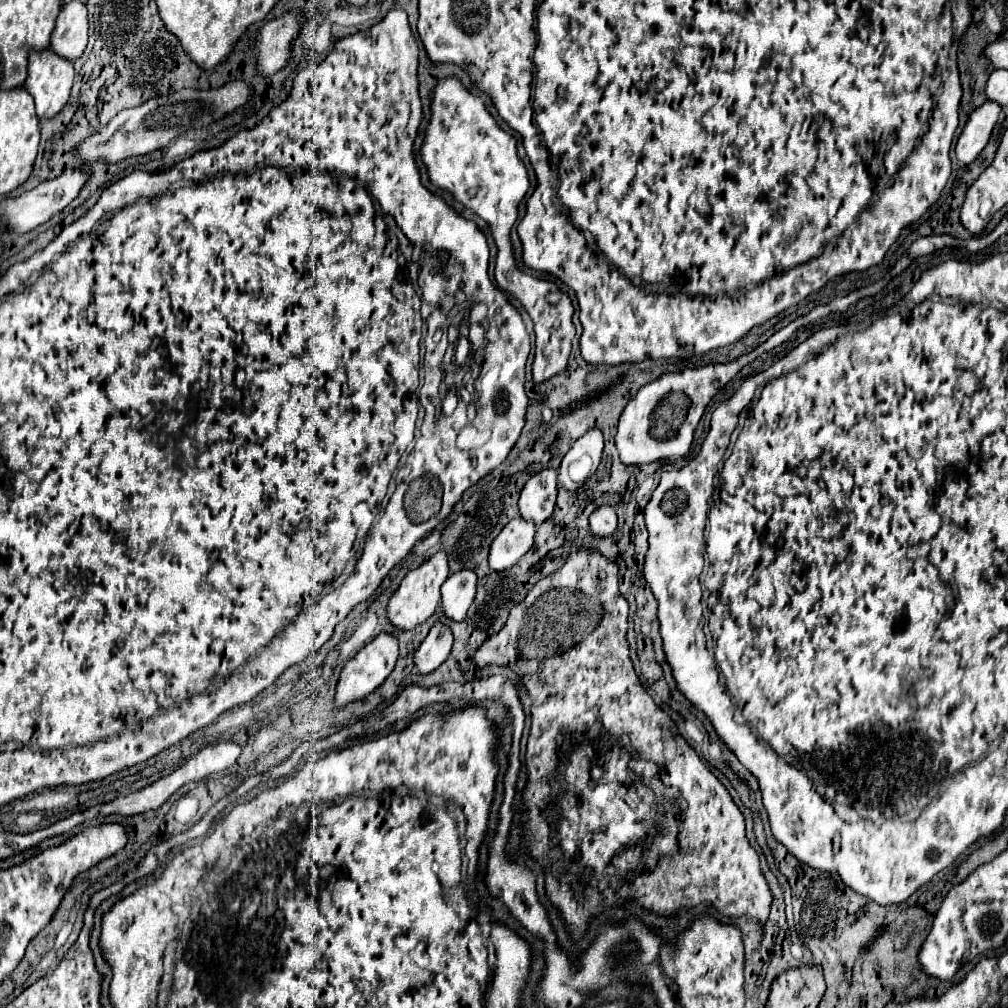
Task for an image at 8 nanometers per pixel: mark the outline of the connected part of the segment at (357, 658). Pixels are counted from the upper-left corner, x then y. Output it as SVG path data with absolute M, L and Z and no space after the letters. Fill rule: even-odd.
M380 633L374 641L370 641L366 647L362 647L342 669L338 685L336 685L336 695L334 695L334 705L336 709L344 709L348 703L354 701L362 701L366 699L370 693L374 693L384 681L386 677L392 673L394 665L398 659L398 643L392 635L388 633Z

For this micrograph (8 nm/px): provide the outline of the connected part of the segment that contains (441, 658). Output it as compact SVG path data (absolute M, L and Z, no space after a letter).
M436 623L414 653L414 671L418 675L428 675L438 669L446 661L450 647L452 633L444 623Z

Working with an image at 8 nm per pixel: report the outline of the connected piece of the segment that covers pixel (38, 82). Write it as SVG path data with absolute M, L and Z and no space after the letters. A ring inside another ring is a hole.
M52 49L30 51L26 91L34 97L36 115L50 119L62 111L70 99L74 81L74 63L56 55Z

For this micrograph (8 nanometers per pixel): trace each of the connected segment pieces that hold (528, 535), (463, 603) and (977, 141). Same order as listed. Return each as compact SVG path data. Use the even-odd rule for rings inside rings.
M520 517L512 519L490 545L490 555L488 555L490 569L500 573L516 565L518 559L532 547L534 533L536 533L534 523L522 521Z
M474 571L452 573L442 585L442 609L444 619L450 623L462 623L476 593Z
M986 101L968 117L968 123L956 143L956 159L962 165L970 165L982 153L992 135L1000 111L1000 105L992 105L992 101Z

